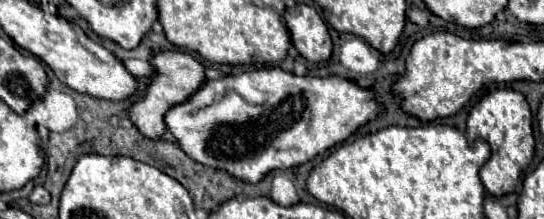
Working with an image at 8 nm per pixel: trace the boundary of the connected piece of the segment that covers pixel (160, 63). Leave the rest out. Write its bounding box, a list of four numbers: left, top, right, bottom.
[129,52,207,140]

